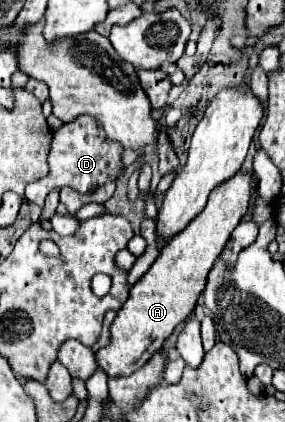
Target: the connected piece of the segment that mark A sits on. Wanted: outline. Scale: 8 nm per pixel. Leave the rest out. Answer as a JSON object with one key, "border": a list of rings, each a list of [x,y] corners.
{"border":[[[242,172],[218,186],[214,194],[210,194],[202,214],[198,214],[190,226],[186,226],[178,236],[172,238],[172,242],[166,244],[166,248],[160,250],[160,256],[152,268],[136,282],[136,286],[132,286],[126,304],[120,308],[110,326],[108,346],[96,352],[98,368],[102,368],[110,378],[126,376],[142,368],[156,352],[162,350],[174,328],[192,314],[196,300],[206,286],[208,272],[222,254],[232,230],[248,212],[250,194],[254,190],[256,180]]]}

